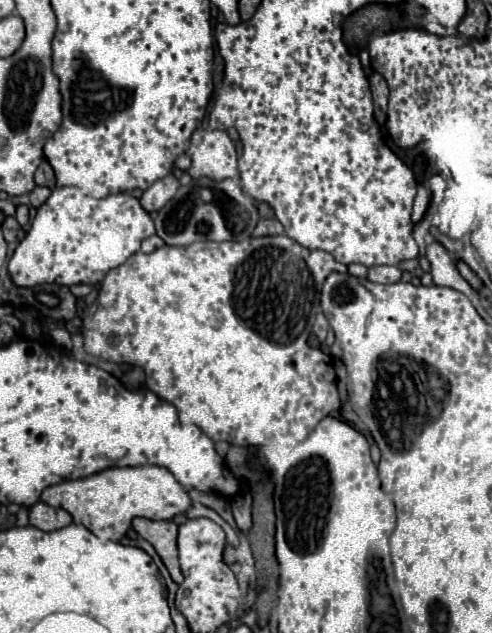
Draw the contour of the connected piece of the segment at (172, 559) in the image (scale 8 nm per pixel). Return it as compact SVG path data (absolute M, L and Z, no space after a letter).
M136 517L132 521L134 531L144 537L160 555L162 563L166 565L170 577L174 583L182 581L182 573L178 567L178 551L176 551L176 537L178 537L178 527L172 521L150 521Z

